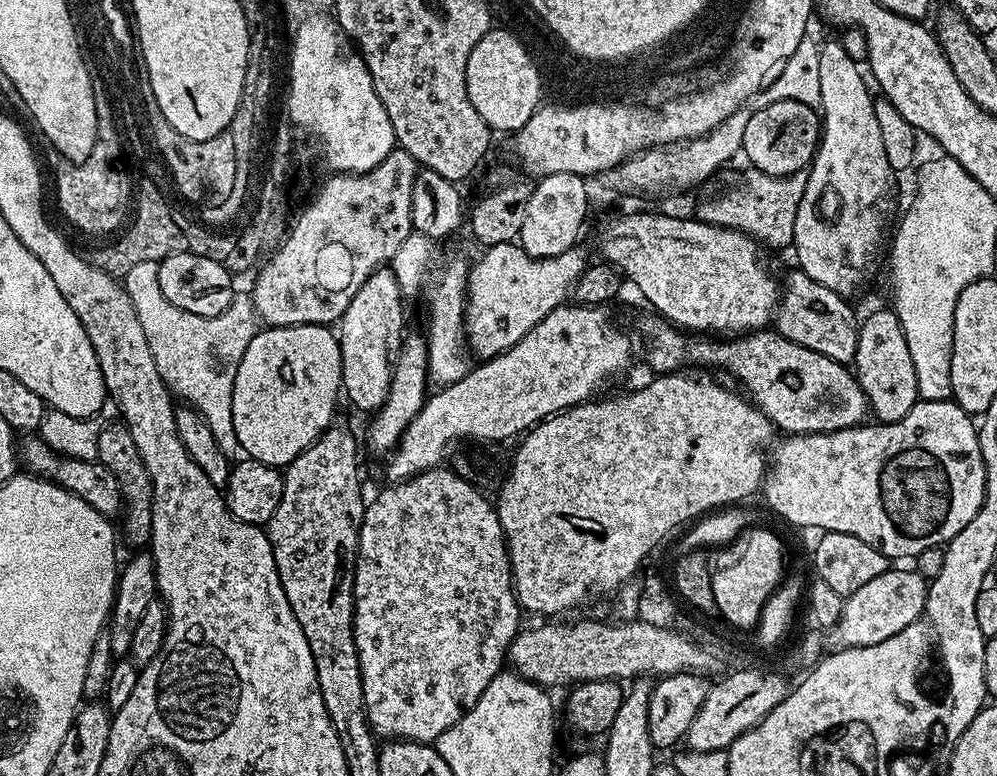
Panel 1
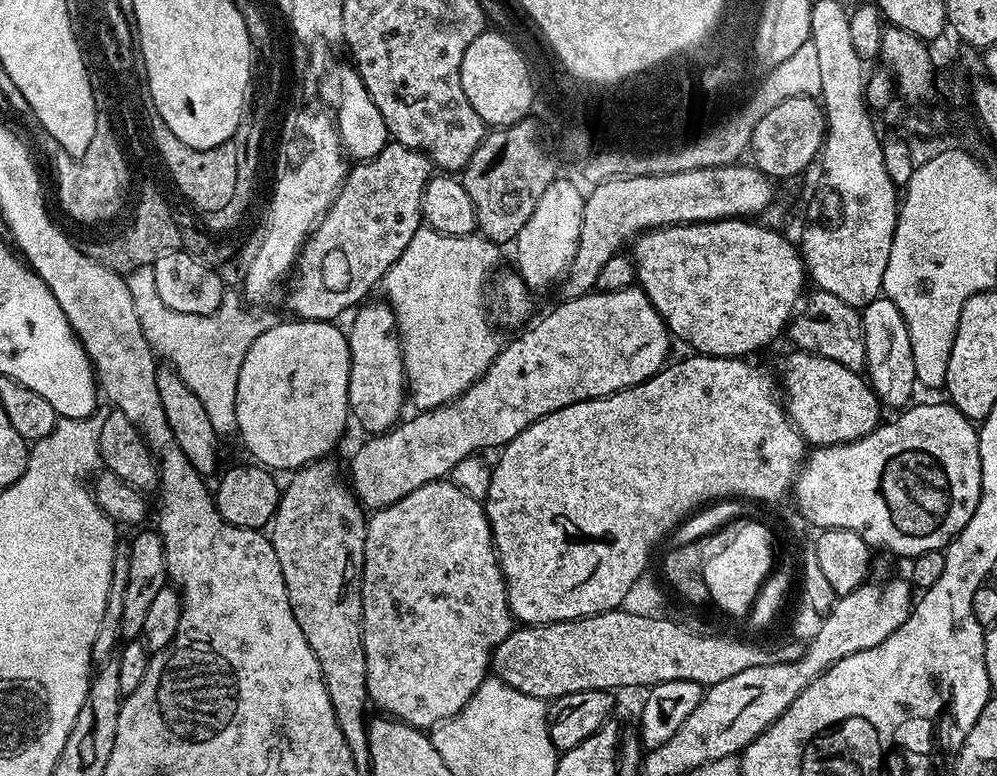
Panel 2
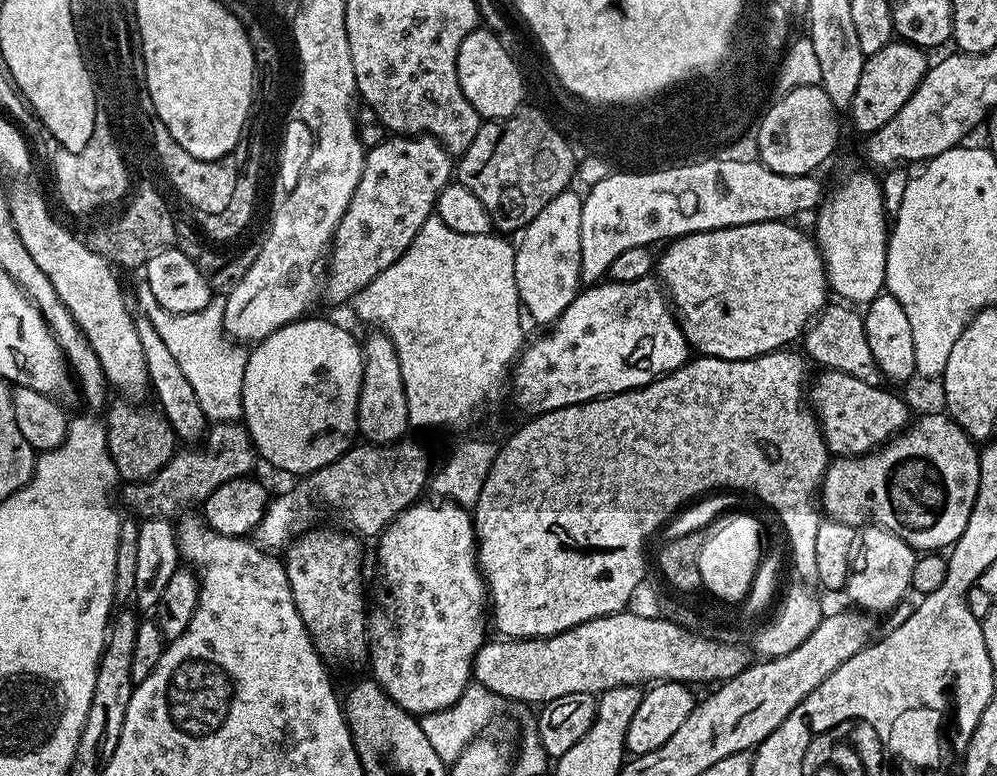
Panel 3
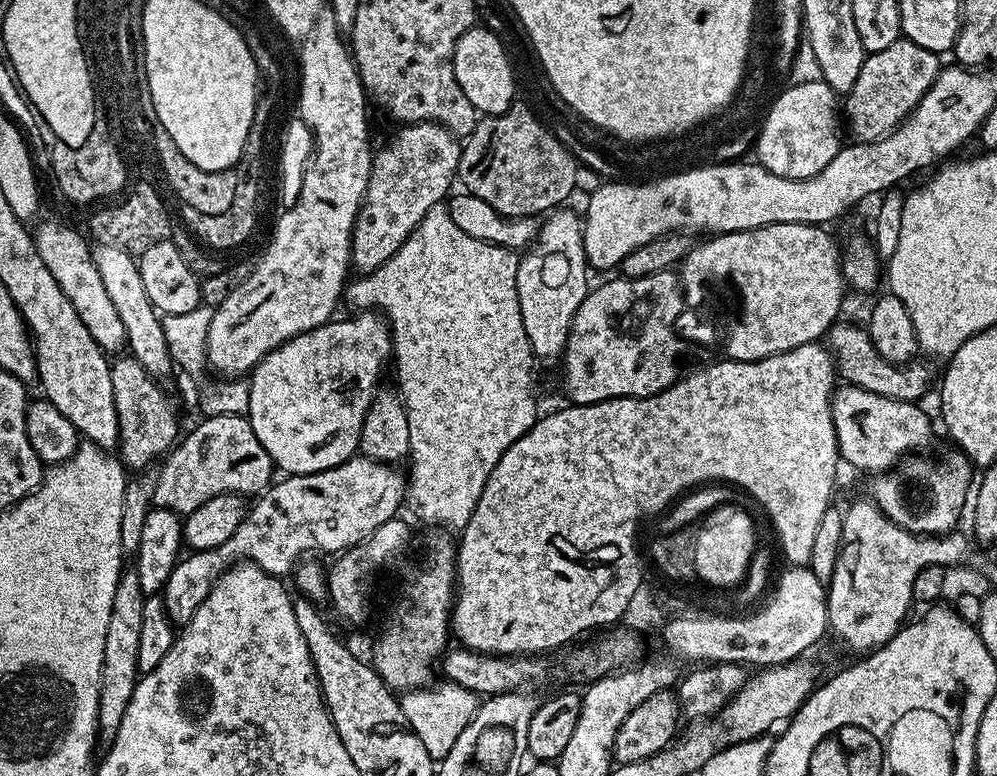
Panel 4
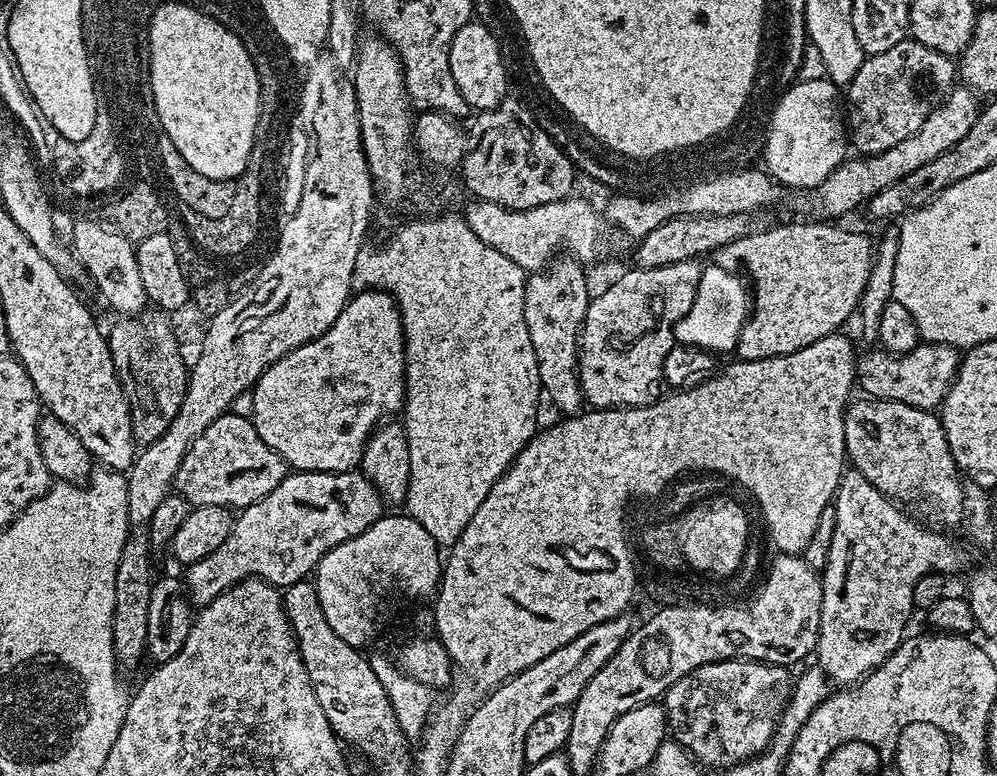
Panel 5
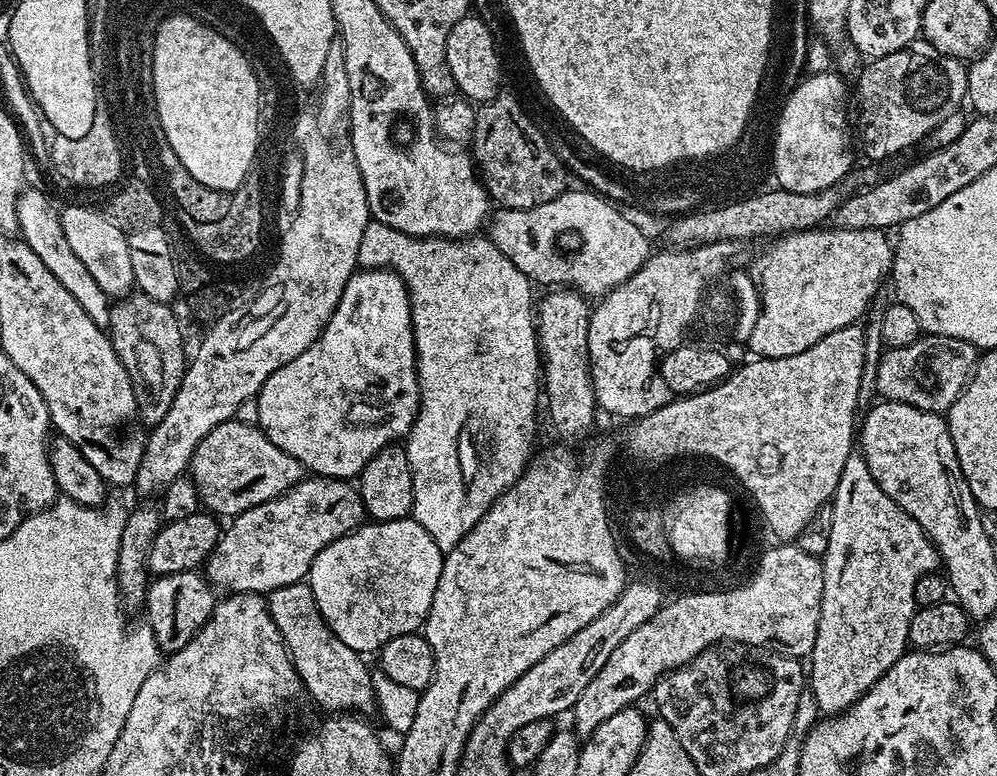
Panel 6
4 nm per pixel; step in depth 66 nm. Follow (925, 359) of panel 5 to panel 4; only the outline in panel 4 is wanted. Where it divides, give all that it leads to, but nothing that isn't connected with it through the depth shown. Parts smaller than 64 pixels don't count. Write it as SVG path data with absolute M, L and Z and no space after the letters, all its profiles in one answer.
M837 322L826 333L826 347L832 354L832 363L836 366L839 379L844 384L870 390L870 394L882 394L882 398L894 398L902 402L920 402L932 384L932 372L924 364L909 362L901 366L886 362L886 358L874 350L867 327Z

